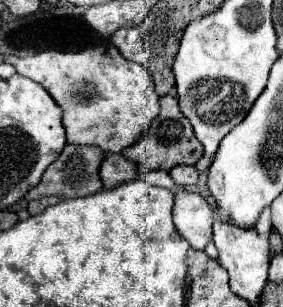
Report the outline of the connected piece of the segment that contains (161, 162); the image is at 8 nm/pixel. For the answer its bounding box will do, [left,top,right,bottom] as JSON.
[121,94,203,176]

